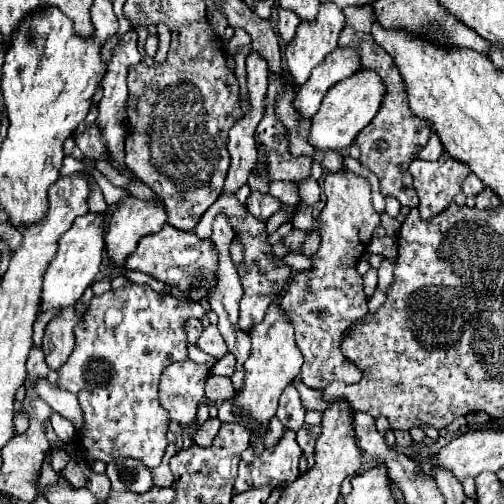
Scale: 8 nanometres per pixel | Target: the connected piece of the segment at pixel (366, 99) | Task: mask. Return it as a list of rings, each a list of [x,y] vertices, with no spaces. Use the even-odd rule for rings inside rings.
[[[358,70],[354,76],[332,86],[332,90],[326,92],[318,112],[312,118],[312,128],[310,128],[310,136],[308,136],[310,144],[322,152],[348,148],[354,142],[354,138],[358,136],[358,132],[364,126],[368,126],[370,120],[376,116],[384,94],[386,94],[384,80],[374,70]]]

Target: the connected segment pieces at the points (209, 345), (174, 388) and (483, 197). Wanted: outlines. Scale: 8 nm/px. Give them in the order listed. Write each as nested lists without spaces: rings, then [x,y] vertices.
[[[216,326],[204,328],[202,334],[200,334],[200,338],[196,340],[196,346],[198,346],[202,352],[214,356],[214,358],[220,358],[220,356],[224,356],[224,354],[228,352],[226,342],[224,342],[224,338],[222,338],[222,334],[220,334],[220,330],[218,330]]]
[[[184,360],[184,362],[174,362],[164,370],[162,380],[160,380],[160,404],[168,410],[174,422],[182,426],[194,424],[198,404],[204,398],[204,384],[210,376],[210,368],[212,364],[196,364],[192,360]]]
[[[484,186],[484,190],[476,194],[476,208],[486,210],[486,208],[496,208],[496,206],[500,206],[500,198],[488,186]]]

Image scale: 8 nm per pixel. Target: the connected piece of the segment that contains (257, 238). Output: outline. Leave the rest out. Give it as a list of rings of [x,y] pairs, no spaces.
[[[246,214],[244,218],[234,216],[228,222],[244,246],[244,262],[238,266],[240,282],[244,288],[244,296],[240,300],[238,328],[242,332],[248,332],[254,326],[254,320],[262,320],[266,314],[266,308],[274,302],[274,298],[278,298],[284,292],[284,288],[288,286],[290,274],[292,274],[292,268],[288,264],[284,264],[278,256],[272,254],[272,246],[266,242],[266,238],[268,238],[266,220],[256,218],[252,214]]]

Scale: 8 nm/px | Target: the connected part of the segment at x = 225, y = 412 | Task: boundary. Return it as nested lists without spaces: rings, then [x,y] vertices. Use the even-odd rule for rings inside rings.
[[[232,398],[230,400],[226,400],[220,408],[218,408],[218,420],[220,422],[240,422],[238,418],[248,418],[246,416],[235,416],[234,412],[232,412]]]

